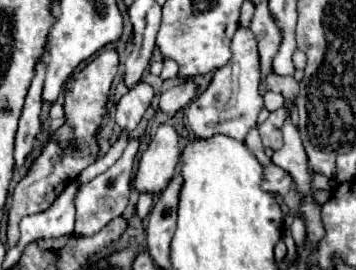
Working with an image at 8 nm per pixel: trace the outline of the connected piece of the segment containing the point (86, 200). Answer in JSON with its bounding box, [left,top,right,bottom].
[75,139,139,235]

